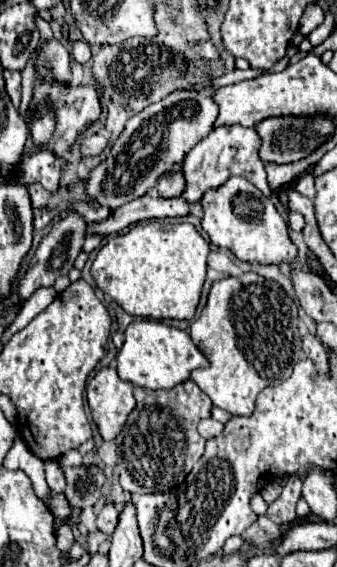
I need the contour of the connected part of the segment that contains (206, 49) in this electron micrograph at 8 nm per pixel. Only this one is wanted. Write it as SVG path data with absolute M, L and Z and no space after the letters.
M212 42L196 44L196 52L200 52L200 56L204 56L208 60L218 60L218 48Z

